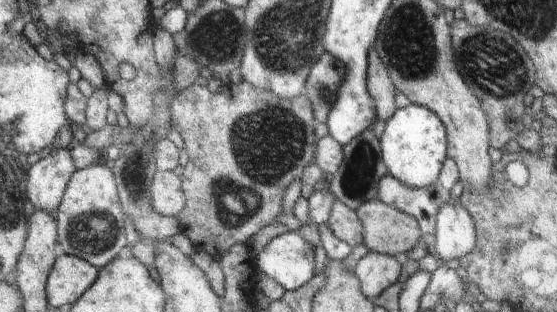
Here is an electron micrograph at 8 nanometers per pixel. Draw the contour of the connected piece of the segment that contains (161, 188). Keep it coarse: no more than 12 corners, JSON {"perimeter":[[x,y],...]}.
{"perimeter":[[157,170],[151,181],[154,209],[177,216],[185,206],[180,177]]}

